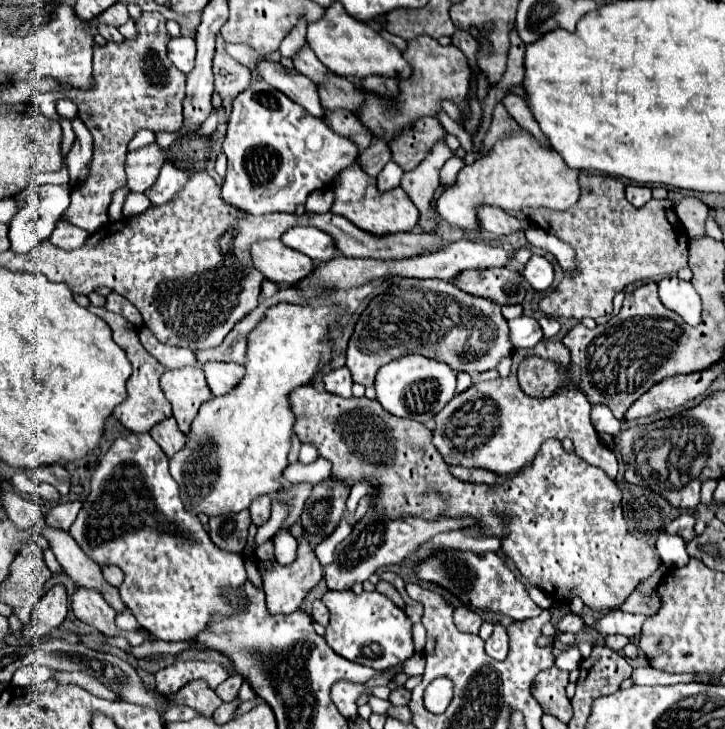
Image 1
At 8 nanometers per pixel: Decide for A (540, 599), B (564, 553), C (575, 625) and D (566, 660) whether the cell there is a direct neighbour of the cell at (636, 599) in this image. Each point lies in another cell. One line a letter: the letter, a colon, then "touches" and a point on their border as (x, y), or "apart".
A: apart
B: touches (625, 599)
C: apart
D: apart

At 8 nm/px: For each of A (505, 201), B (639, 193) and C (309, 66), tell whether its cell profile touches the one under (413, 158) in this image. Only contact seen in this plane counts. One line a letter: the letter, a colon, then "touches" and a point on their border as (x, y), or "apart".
A: apart
B: apart
C: apart

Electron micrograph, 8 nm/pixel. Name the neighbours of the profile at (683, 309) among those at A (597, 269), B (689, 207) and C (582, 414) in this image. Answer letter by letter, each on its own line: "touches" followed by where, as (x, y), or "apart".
A: touches (666, 274)
B: apart
C: apart

